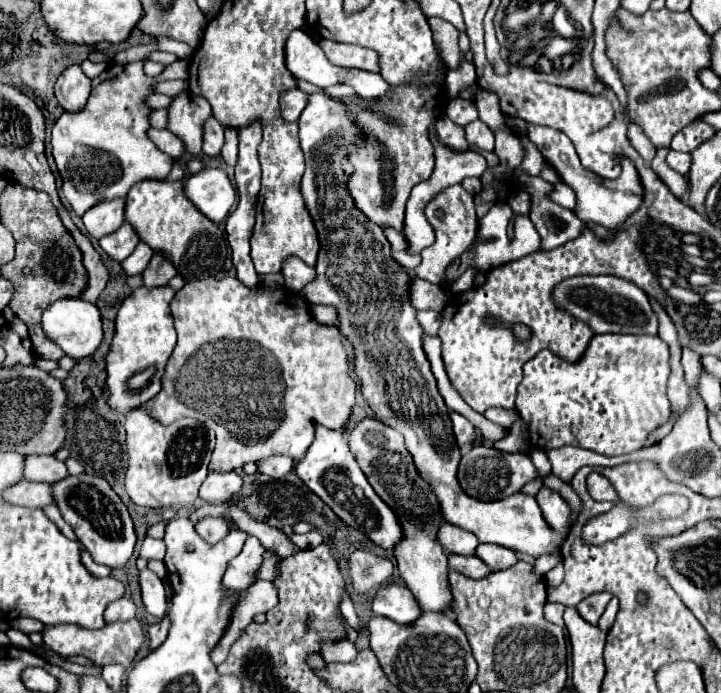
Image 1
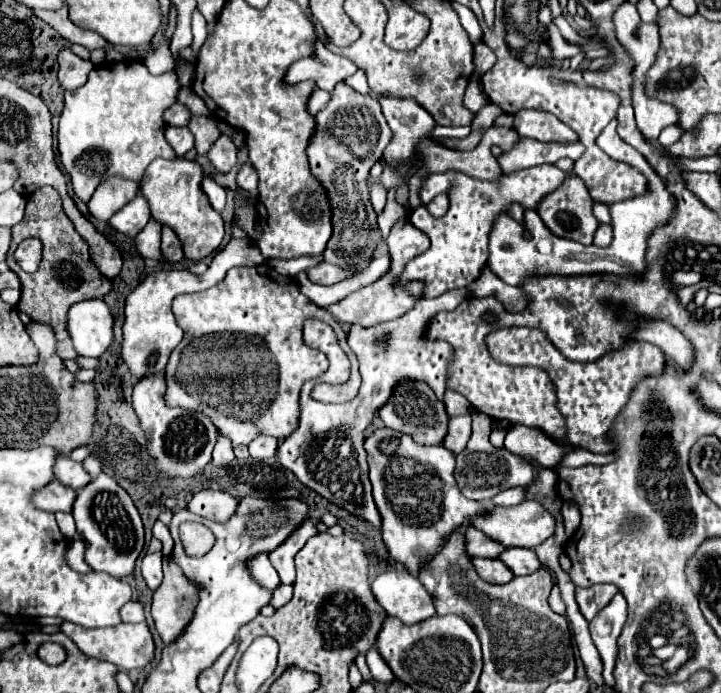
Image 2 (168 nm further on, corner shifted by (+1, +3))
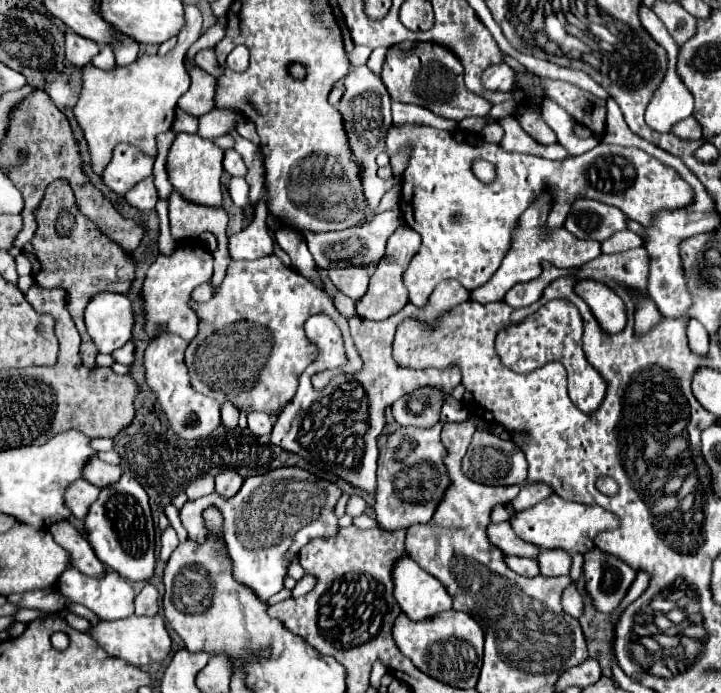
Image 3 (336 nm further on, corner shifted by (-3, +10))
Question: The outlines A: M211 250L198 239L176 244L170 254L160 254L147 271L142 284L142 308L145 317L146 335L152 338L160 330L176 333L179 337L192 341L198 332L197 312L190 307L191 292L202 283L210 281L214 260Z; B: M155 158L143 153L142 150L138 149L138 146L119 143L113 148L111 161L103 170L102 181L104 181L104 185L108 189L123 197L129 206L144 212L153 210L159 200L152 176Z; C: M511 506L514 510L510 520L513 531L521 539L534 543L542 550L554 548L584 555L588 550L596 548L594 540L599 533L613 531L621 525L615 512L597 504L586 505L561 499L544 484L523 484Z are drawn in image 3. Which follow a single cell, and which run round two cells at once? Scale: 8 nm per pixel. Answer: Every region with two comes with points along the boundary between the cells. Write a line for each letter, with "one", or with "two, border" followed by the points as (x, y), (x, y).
A: one
B: two, border (151, 176), (149, 175), (139, 180), (122, 196)
C: two, border (551, 494), (524, 510), (514, 512)

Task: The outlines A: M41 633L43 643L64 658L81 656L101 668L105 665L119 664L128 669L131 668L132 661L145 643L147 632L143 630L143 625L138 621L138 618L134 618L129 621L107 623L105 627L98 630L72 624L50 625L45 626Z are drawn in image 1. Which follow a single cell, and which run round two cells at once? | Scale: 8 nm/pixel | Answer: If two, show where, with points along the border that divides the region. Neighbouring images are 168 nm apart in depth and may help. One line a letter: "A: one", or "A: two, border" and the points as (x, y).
A: one

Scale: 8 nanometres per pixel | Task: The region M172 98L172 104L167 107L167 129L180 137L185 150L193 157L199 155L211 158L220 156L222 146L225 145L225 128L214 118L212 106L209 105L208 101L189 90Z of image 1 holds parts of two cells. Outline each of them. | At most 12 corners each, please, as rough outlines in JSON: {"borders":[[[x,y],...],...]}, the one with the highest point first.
{"borders":[[[189,90],[172,98],[167,129],[202,155],[212,106]],[[210,116],[204,124],[202,151],[218,157],[225,128]]]}

